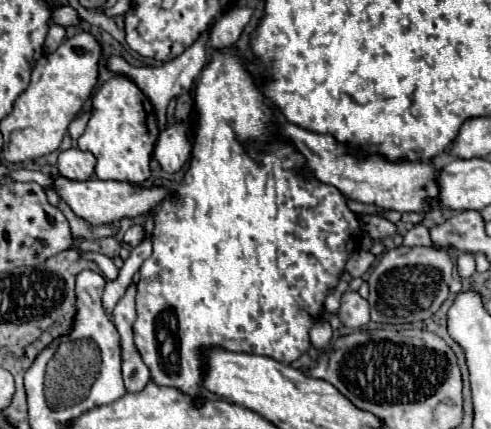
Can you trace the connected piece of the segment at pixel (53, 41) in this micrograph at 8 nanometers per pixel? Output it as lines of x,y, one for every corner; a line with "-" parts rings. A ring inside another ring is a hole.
51,25
49,35
47,35
47,39
45,39
45,51
47,51
47,53
53,53
63,39
65,39
65,27
61,27
61,25

